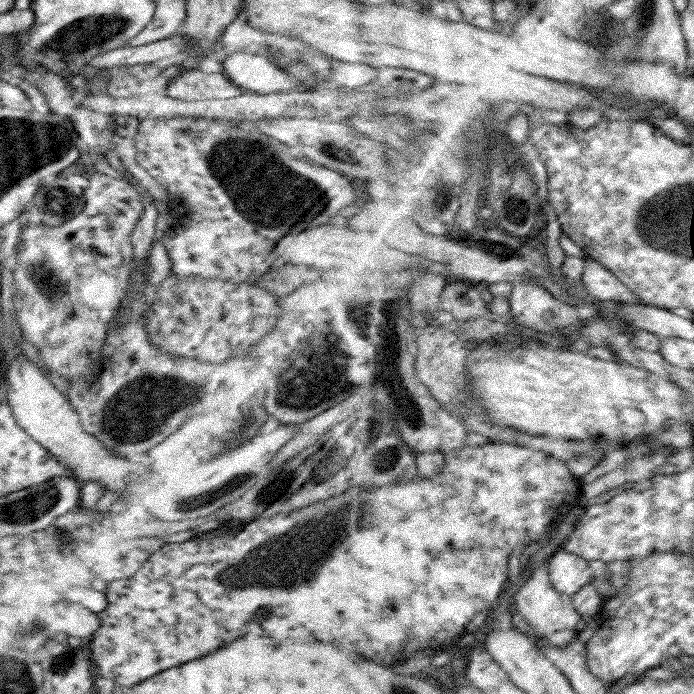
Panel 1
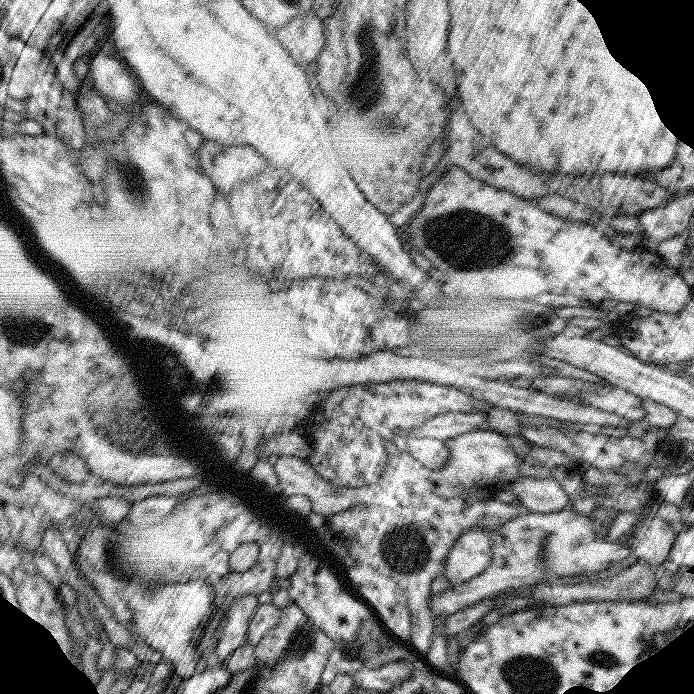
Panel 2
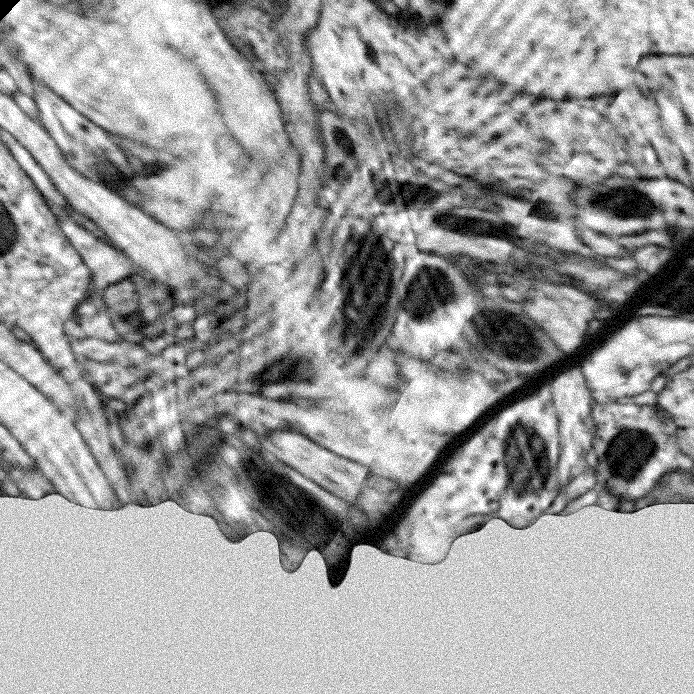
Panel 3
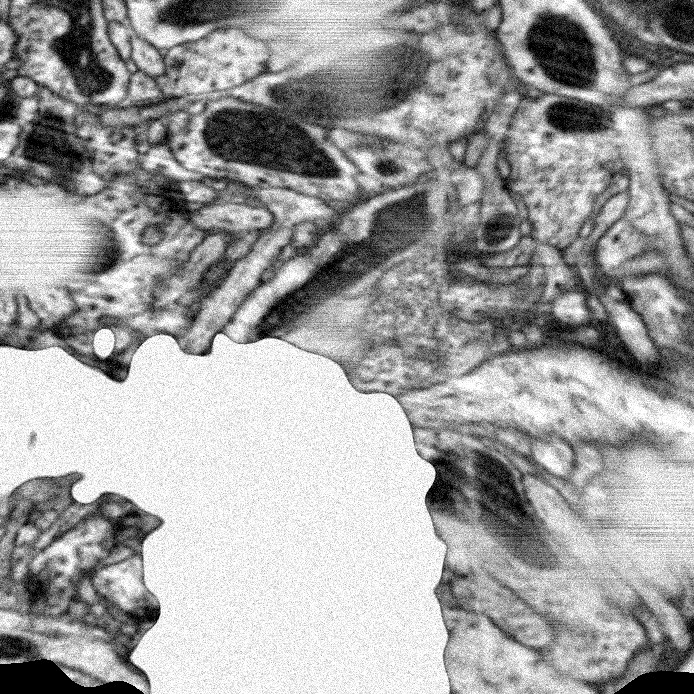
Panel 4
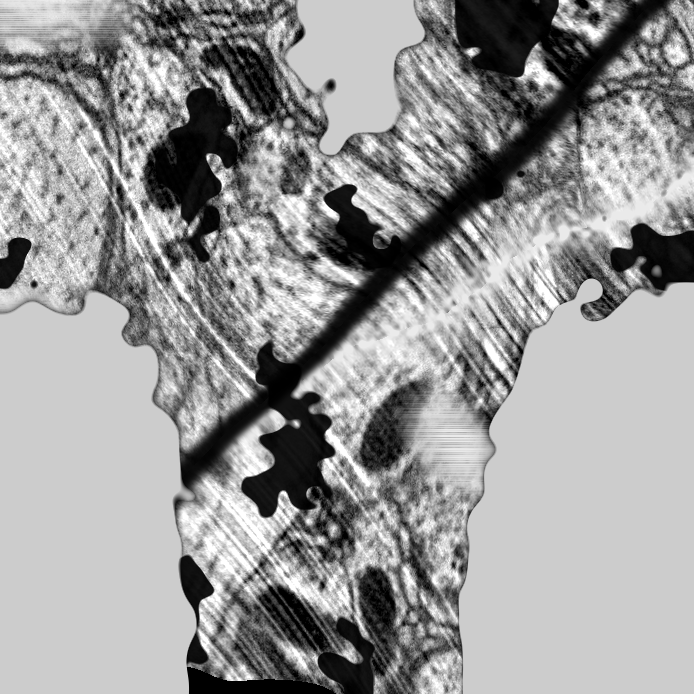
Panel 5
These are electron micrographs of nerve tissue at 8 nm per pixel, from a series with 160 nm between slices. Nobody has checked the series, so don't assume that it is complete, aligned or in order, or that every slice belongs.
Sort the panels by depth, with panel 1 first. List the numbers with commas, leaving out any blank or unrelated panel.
1, 3, 4, 2, 5

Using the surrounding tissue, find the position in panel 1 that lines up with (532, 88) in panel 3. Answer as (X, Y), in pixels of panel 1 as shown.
(261, 628)

